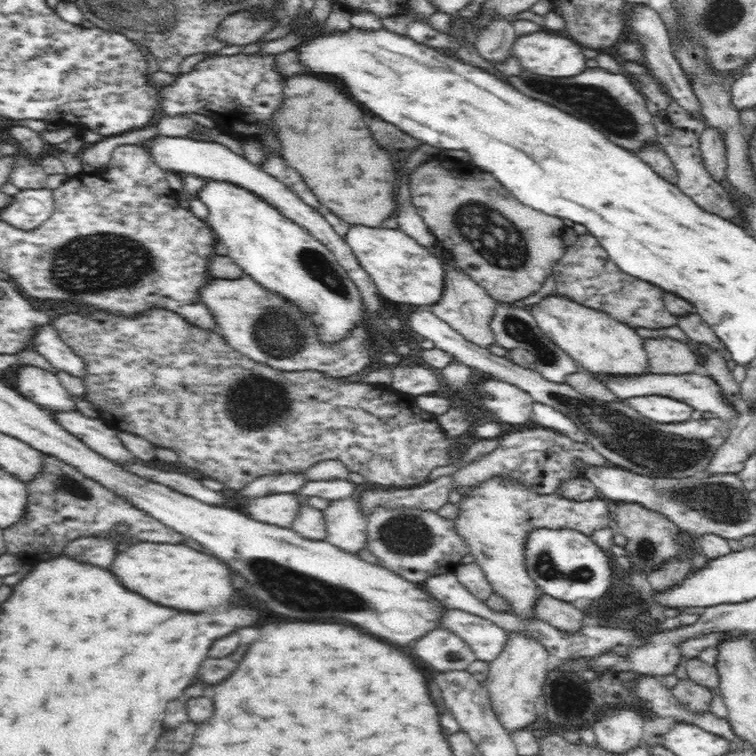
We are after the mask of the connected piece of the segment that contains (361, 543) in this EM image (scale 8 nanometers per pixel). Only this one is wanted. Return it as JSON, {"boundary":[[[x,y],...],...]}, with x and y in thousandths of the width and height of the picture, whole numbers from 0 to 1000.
{"boundary":[[[450,659],[439,661],[427,675],[431,689],[431,714],[448,728],[471,734],[484,722],[485,684],[476,660]]]}

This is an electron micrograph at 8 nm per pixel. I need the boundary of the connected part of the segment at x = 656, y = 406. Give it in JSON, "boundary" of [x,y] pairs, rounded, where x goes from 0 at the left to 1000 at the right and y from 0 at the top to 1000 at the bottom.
{"boundary":[[[844,524],[824,528],[841,545],[869,560],[886,561],[905,558],[913,553],[917,540],[911,534],[901,533],[884,524]]]}

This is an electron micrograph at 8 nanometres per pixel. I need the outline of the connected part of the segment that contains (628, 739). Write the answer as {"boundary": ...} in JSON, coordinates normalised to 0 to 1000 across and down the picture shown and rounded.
{"boundary":[[[833,935],[802,942],[782,960],[790,985],[808,999],[821,999],[847,987],[853,944]]]}

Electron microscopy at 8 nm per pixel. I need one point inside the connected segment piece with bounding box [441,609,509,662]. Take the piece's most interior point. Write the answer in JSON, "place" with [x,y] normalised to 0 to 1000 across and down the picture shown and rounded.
{"place":[644,847]}

